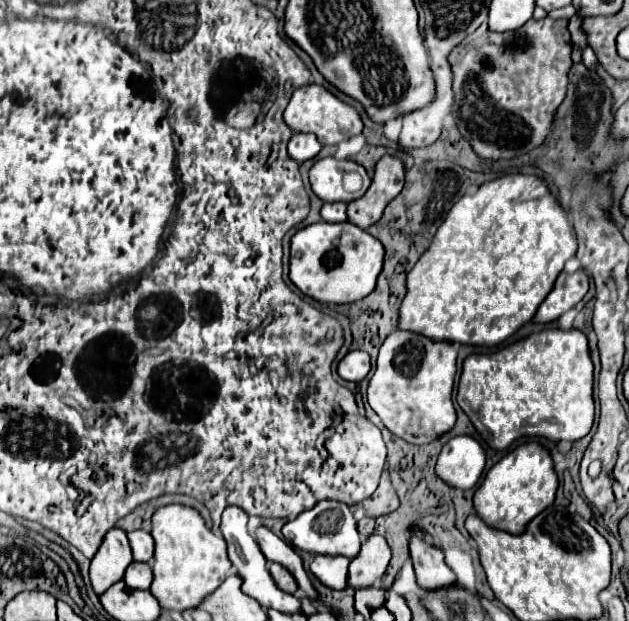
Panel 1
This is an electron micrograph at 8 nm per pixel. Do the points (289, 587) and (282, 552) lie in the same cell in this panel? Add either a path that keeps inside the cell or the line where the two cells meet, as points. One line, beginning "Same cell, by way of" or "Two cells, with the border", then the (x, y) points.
Two cells, with the border (271, 562), (276, 562), (277, 564), (283, 565), (290, 573), (292, 573), (294, 579), (296, 579), (297, 584), (299, 585), (300, 591)

